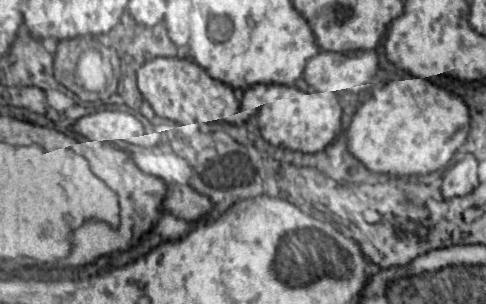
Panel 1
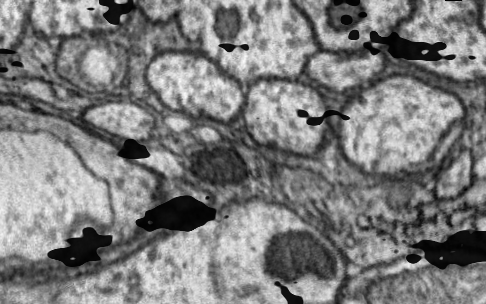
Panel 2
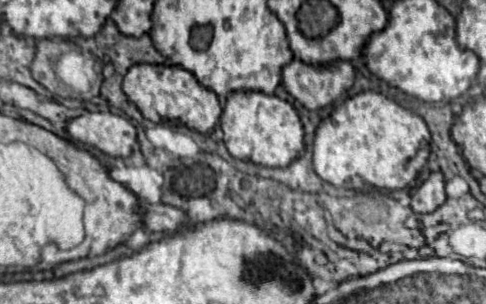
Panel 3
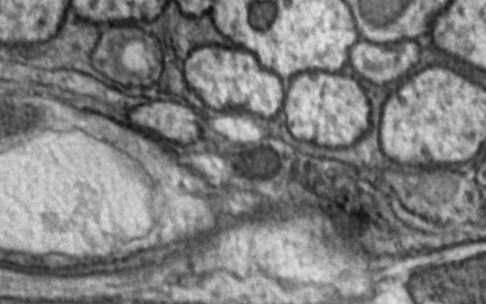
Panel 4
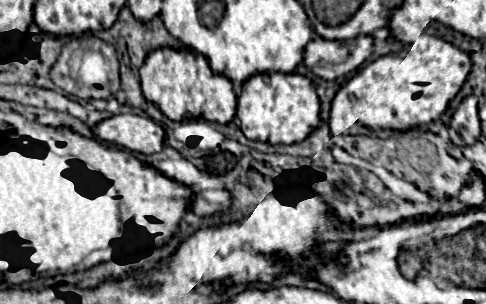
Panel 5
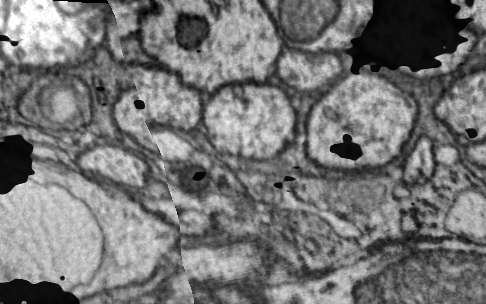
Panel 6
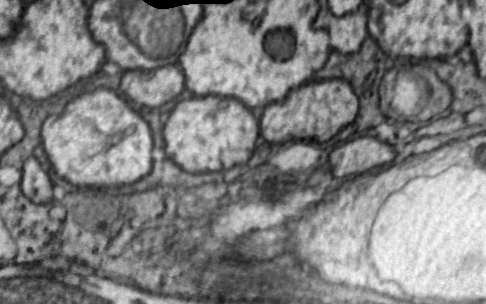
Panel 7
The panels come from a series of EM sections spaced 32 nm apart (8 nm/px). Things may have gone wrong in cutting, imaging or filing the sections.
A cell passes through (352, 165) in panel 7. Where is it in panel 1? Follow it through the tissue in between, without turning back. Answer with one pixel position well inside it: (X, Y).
(116, 131)

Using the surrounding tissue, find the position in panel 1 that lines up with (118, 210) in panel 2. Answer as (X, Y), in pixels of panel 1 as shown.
(128, 220)

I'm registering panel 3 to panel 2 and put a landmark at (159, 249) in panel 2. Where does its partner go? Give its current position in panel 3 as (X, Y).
(125, 262)

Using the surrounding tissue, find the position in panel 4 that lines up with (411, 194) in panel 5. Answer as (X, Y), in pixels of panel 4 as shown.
(419, 226)

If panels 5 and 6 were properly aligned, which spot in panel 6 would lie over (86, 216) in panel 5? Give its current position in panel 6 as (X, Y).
(67, 248)

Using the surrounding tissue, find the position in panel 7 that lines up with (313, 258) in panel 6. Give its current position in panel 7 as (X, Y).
(152, 273)

